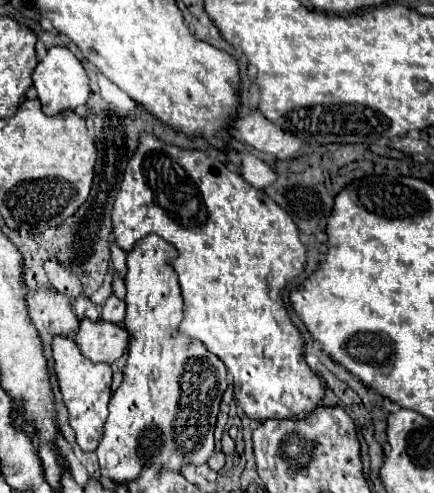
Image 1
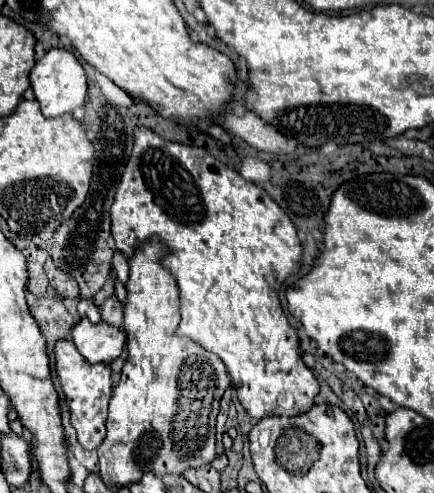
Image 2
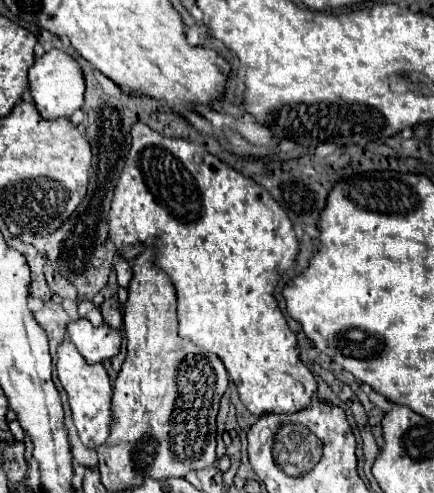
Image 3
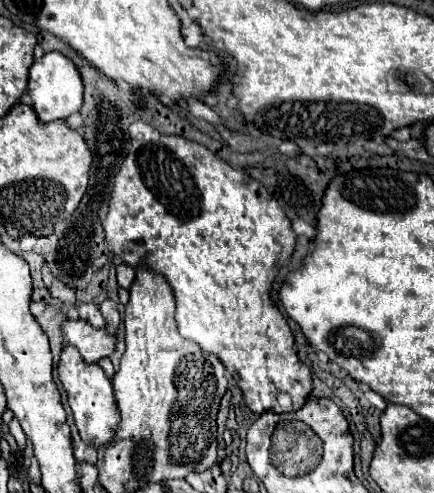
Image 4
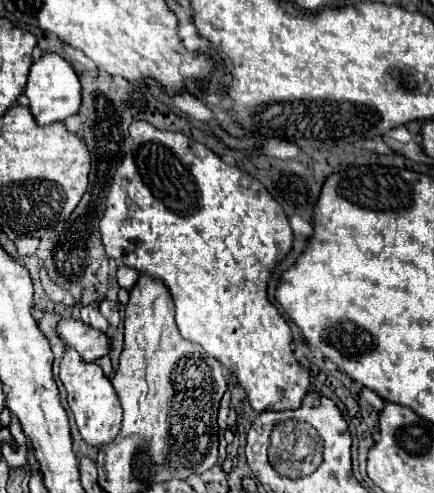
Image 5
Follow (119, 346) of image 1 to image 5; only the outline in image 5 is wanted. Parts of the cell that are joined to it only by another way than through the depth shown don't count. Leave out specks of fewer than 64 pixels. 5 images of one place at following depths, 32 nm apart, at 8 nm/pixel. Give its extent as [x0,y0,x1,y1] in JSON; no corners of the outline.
[56,318,108,362]

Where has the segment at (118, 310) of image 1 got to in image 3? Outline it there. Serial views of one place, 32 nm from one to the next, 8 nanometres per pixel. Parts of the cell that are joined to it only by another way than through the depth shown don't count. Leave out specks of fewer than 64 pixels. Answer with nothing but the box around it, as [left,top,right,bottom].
[100,298,122,330]

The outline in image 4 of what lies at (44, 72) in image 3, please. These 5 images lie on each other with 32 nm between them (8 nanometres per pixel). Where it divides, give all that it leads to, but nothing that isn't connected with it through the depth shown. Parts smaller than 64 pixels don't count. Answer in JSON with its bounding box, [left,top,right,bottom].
[28,52,82,122]

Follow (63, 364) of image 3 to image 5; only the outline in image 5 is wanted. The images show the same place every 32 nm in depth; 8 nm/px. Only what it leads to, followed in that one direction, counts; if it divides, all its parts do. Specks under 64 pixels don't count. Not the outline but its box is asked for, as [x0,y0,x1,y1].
[60,348,122,446]

